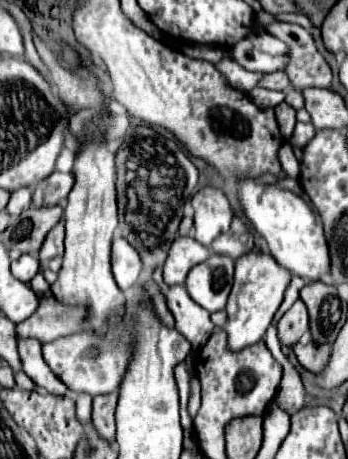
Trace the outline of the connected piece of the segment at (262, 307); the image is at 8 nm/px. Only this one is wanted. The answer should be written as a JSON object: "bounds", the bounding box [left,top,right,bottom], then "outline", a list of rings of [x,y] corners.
{"bounds":[224,253,292,353],"outline":[[[248,253],[236,261],[236,273],[234,273],[234,285],[232,293],[228,297],[226,313],[228,321],[224,325],[224,331],[228,335],[228,349],[232,353],[242,351],[250,345],[256,345],[266,335],[268,327],[274,323],[274,315],[284,299],[284,291],[290,283],[292,273],[284,267],[280,267],[270,255],[266,253]]]}

